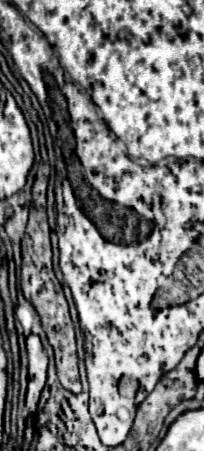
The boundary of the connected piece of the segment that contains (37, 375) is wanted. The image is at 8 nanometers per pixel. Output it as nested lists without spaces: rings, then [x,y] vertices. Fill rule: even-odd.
[[[31,334],[26,339],[26,351],[28,355],[28,386],[25,405],[28,412],[35,415],[41,392],[47,381],[48,356],[39,338]]]

